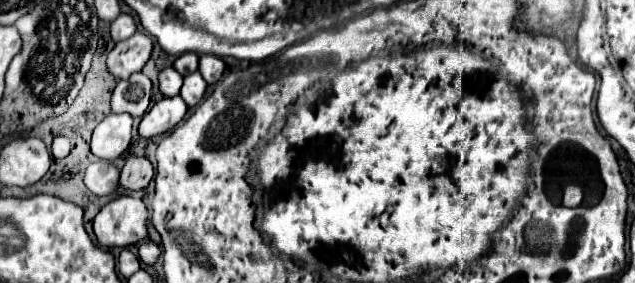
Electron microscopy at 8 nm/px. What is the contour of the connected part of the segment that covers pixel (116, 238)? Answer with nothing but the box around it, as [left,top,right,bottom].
[93,196,147,248]

